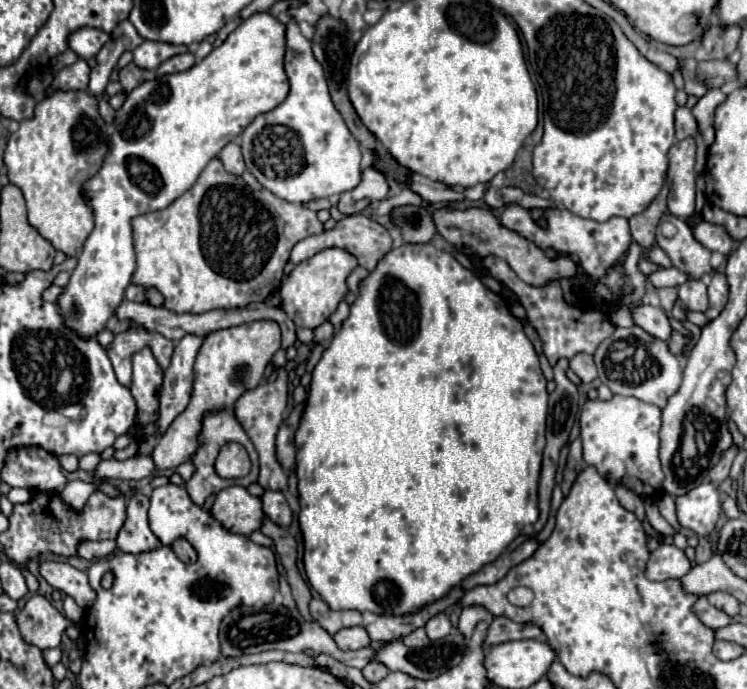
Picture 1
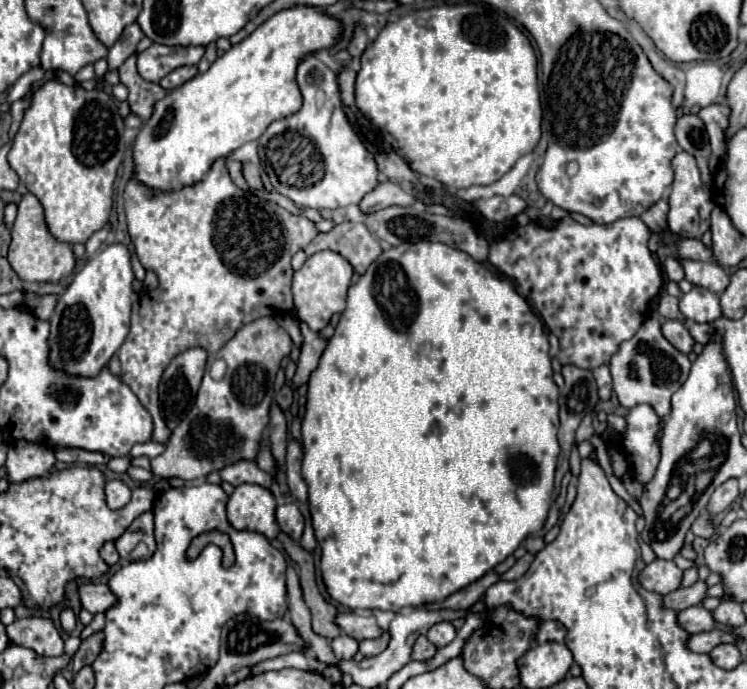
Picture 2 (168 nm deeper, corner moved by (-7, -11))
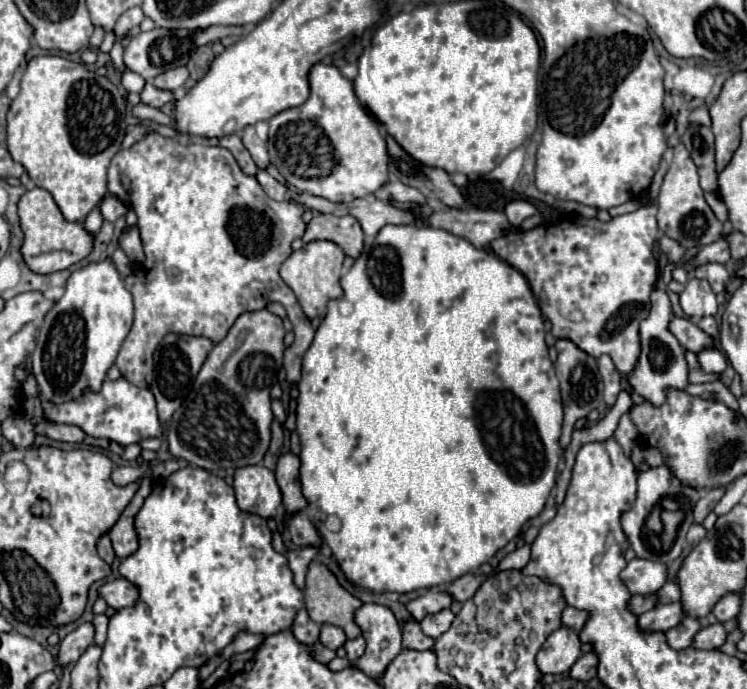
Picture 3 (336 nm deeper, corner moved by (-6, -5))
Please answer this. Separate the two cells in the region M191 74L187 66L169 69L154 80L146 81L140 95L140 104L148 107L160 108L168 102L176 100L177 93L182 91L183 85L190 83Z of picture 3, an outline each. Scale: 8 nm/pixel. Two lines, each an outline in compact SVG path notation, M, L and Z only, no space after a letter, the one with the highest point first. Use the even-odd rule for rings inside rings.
M178 66L169 69L152 80L155 87L162 90L168 90L175 93L182 91L183 85L190 83L191 74L187 66Z
M146 81L143 91L140 95L140 104L148 105L148 107L160 108L168 102L176 100L177 93L158 89L151 81Z

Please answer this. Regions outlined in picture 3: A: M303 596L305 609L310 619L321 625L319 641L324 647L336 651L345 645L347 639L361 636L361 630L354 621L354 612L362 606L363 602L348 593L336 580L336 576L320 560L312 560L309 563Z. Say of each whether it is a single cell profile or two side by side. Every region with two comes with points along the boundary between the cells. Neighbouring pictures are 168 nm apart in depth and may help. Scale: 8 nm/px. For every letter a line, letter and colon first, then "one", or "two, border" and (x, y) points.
A: two, border (321, 626), (325, 623), (335, 624), (345, 633), (347, 638)

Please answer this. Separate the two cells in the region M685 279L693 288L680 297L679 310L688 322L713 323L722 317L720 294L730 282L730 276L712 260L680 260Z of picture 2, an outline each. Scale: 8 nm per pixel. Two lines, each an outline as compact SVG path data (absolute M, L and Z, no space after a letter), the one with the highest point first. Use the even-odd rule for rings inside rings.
M680 260L680 264L685 270L684 278L694 286L703 287L718 294L723 293L728 287L730 276L722 265L717 265L712 260Z
M699 286L683 294L678 307L688 322L711 324L722 317L720 294Z

